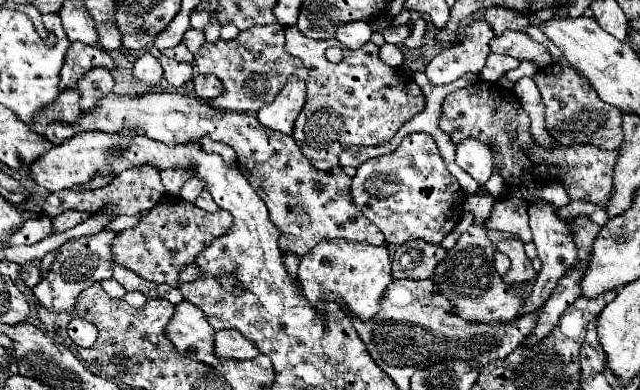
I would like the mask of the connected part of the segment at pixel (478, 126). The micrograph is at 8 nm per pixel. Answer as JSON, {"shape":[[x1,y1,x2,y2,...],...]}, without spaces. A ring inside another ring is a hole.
{"shape":[[478,79,472,85,446,95,438,127,450,135,454,145,464,139,488,143,490,151,494,151,494,169,504,179,506,195,526,185,526,181,562,181,570,201,594,201,594,205,602,205,602,201,610,199,618,151,602,151,594,145,566,147,558,143,554,143,552,149,542,149,530,135,530,117,522,109,518,95,500,83,486,85,486,81]]}

